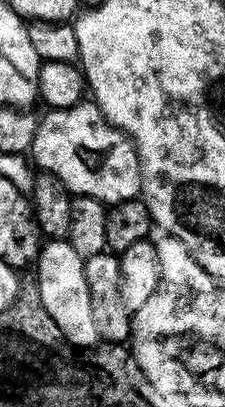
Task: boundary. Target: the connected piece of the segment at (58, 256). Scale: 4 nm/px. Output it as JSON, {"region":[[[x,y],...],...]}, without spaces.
{"region":[[[67,238],[48,239],[40,248],[34,264],[36,283],[34,289],[40,295],[42,305],[64,338],[76,349],[87,349],[101,342],[98,325],[94,325],[94,313],[90,309],[90,289],[86,289],[84,260],[68,244]]]}

